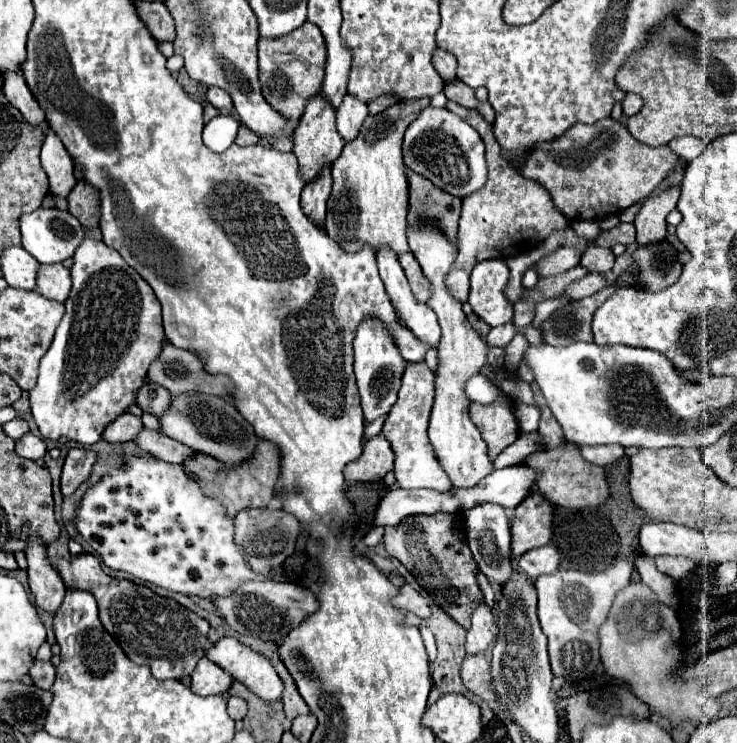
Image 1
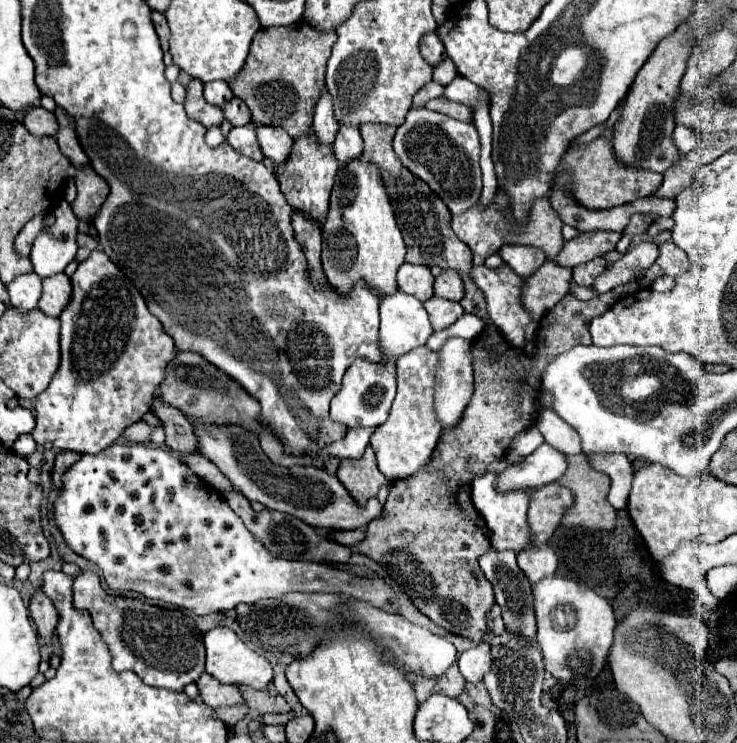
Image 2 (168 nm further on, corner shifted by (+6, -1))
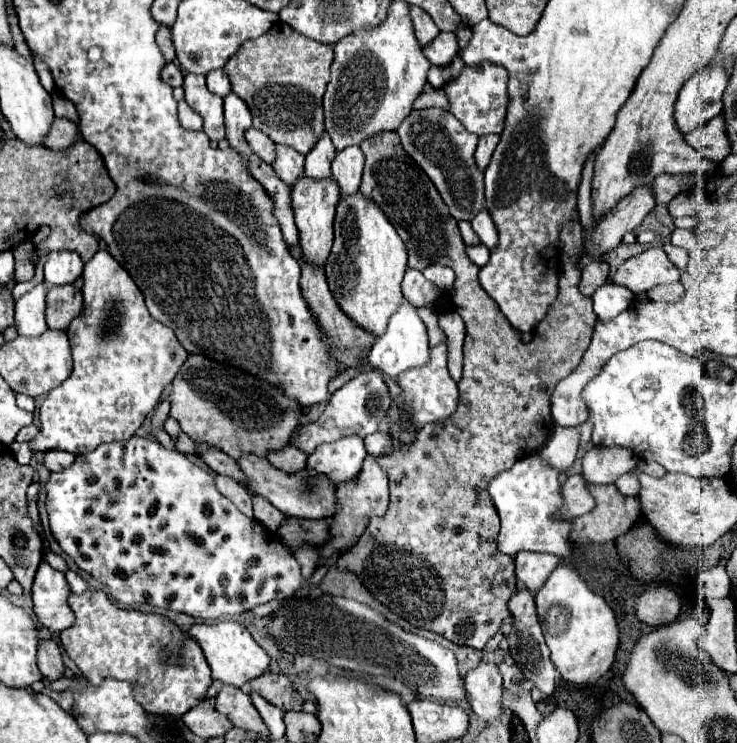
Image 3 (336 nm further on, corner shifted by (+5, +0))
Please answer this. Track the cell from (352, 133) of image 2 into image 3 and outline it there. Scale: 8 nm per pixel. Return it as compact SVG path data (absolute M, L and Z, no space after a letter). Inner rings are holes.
M357 145L347 147L347 149L343 149L335 155L335 159L333 159L333 179L337 181L343 197L359 191L363 161L365 161L365 155Z

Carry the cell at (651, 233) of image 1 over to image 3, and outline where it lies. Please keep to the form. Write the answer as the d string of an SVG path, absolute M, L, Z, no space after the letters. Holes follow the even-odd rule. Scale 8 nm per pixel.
M649 247L643 253L627 259L615 273L613 283L629 287L633 293L645 293L655 285L681 279L681 271L663 253L663 247Z

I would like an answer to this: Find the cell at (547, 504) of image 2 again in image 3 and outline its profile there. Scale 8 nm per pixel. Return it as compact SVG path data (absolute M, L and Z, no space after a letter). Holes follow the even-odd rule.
M571 475L563 483L563 509L559 515L563 519L575 519L589 513L595 507L593 495L589 493L589 483L583 475Z

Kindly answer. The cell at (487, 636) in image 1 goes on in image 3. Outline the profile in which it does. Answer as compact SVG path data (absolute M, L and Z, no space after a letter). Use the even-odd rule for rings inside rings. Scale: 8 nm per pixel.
M481 663L471 669L465 677L465 689L469 693L471 709L479 719L483 719L487 725L499 721L503 715L503 679L495 663Z

